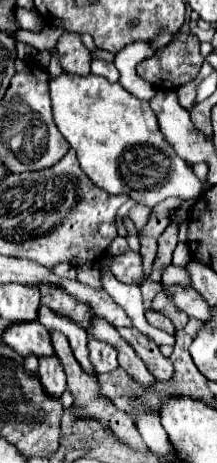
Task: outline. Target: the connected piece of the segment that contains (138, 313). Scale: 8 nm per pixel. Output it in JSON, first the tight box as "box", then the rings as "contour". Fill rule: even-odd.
{"box":[101,274,175,346],"contour":[[[101,274],[101,282],[103,282],[103,288],[111,294],[111,298],[125,310],[125,314],[133,320],[133,326],[139,328],[143,334],[147,334],[149,338],[153,338],[159,346],[163,344],[169,344],[173,346],[175,344],[175,338],[165,334],[163,330],[157,330],[153,326],[149,326],[149,322],[145,320],[145,314],[143,314],[143,302],[141,302],[141,290],[139,286],[135,284],[123,284],[119,282],[113,274]]]}

